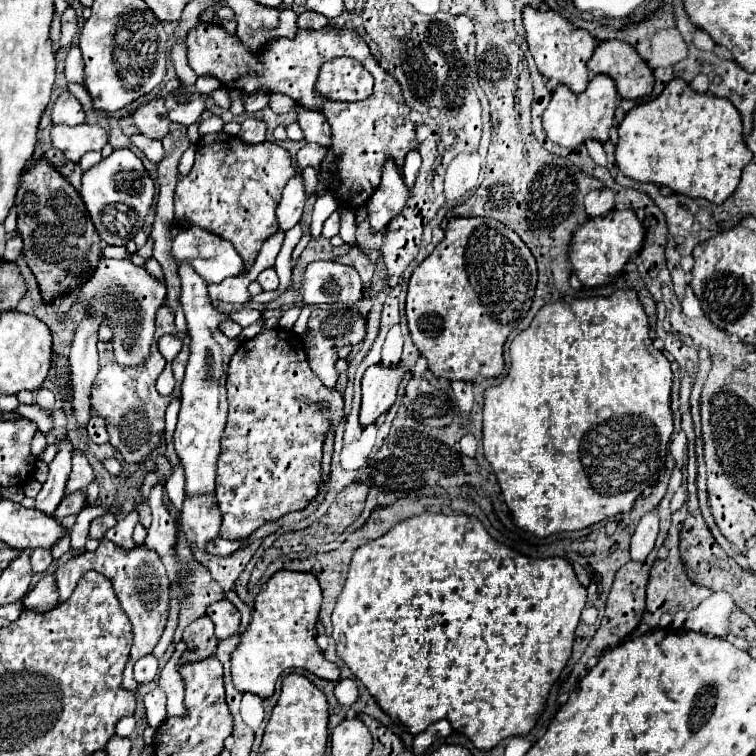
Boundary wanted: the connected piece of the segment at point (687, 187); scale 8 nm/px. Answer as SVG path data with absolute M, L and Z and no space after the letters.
M683 78L671 80L665 90L645 102L629 110L619 124L619 142L615 148L617 168L637 180L637 182L653 182L659 186L667 186L673 192L679 192L689 198L705 198L713 204L723 204L739 184L743 168L751 162L751 150L743 140L741 114L737 108L725 100L711 94L699 94L691 90L691 86Z

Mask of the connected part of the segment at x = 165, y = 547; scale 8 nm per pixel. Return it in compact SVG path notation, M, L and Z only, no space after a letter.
M159 482L157 486L153 486L147 498L147 504L151 506L151 512L153 512L153 524L143 542L145 548L157 552L161 558L175 556L175 544L177 544L177 534L179 534L179 520L173 518L165 508L163 486L165 482Z

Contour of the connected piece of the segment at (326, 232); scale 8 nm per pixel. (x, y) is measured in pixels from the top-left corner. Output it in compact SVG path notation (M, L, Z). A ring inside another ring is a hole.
M338 211L333 212L331 216L325 221L322 229L322 235L325 238L332 238L335 235L339 234L340 231L340 220L341 215Z

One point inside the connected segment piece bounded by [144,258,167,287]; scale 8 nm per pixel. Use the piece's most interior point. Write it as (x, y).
(153, 267)

